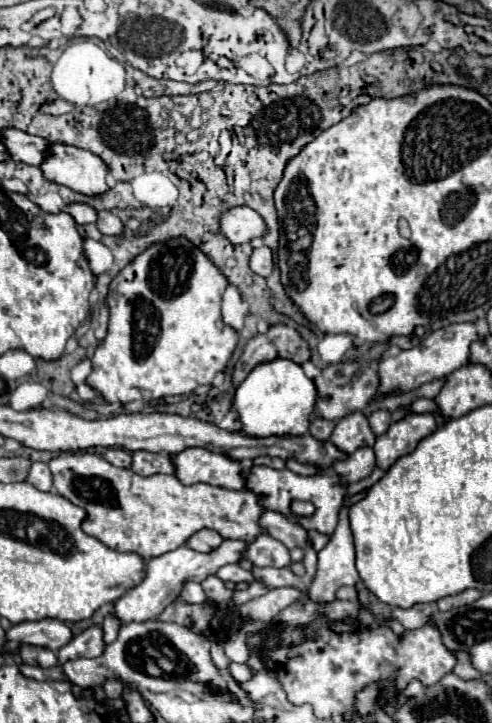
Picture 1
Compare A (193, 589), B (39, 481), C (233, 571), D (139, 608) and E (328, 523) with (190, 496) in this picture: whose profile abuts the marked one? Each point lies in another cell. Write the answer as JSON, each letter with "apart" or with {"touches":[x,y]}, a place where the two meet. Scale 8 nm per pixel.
{"A":"apart","B":{"touches":[51,474]},"C":"apart","D":{"touches":[166,552]},"E":{"touches":[259,499]}}

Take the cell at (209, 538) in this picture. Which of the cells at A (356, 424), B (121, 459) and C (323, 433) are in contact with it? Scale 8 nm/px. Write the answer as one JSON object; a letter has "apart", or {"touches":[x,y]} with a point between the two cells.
{"A":"apart","B":"apart","C":"apart"}

